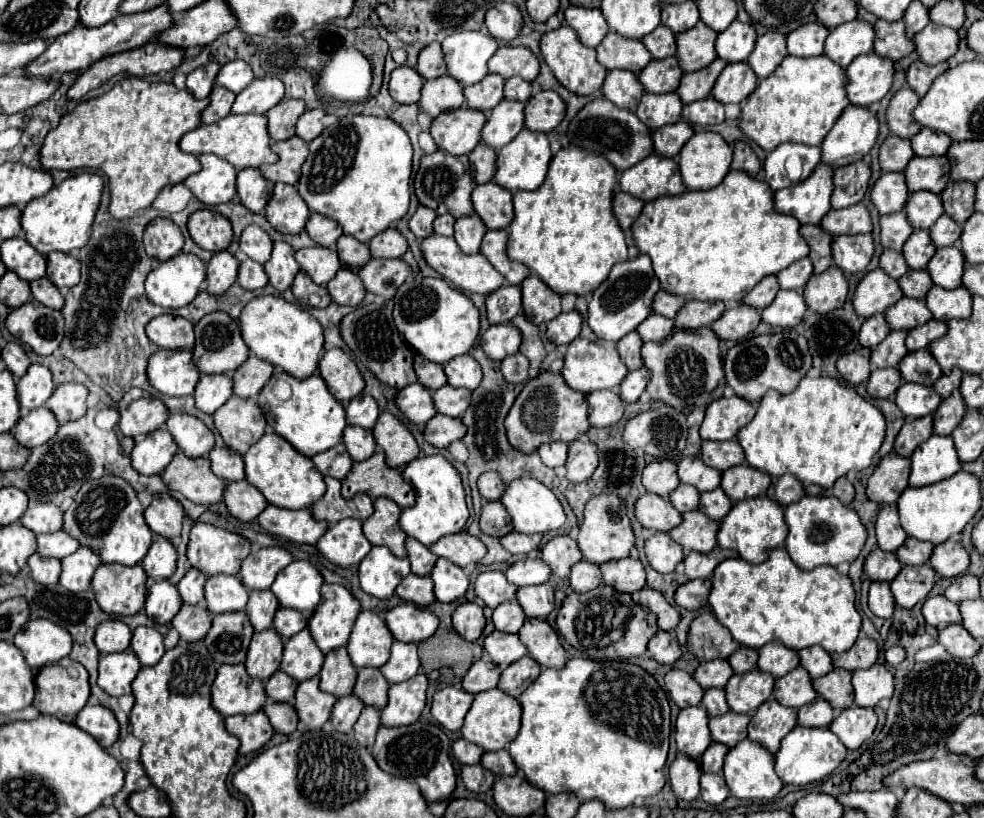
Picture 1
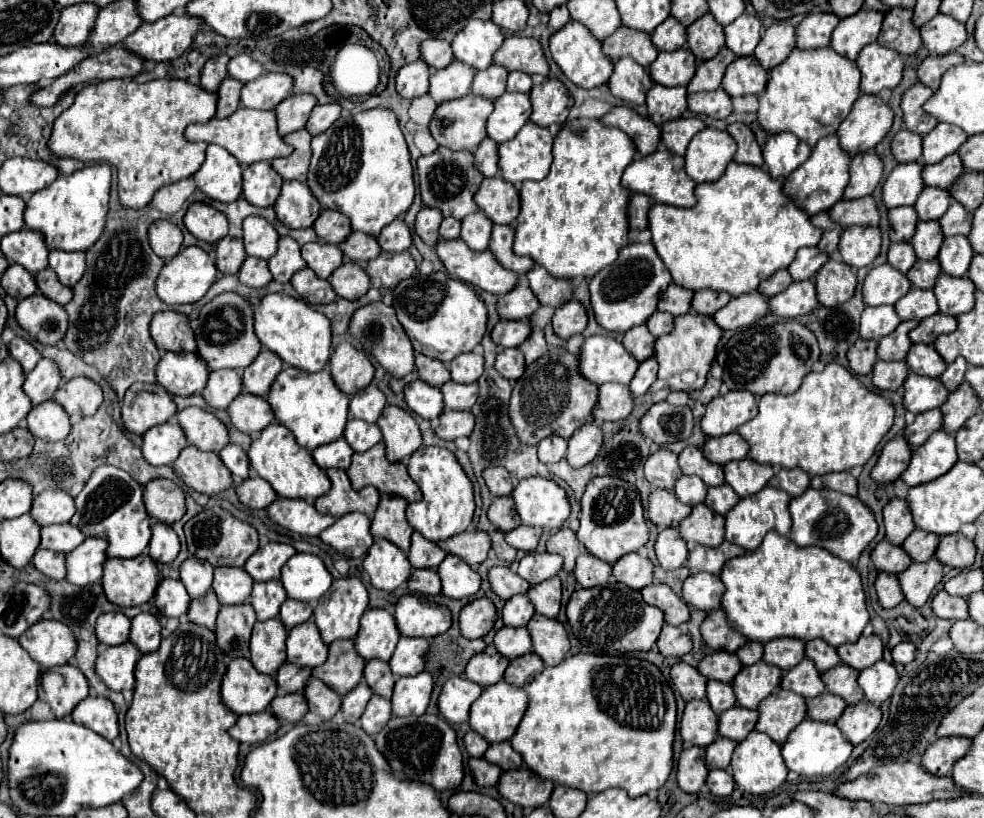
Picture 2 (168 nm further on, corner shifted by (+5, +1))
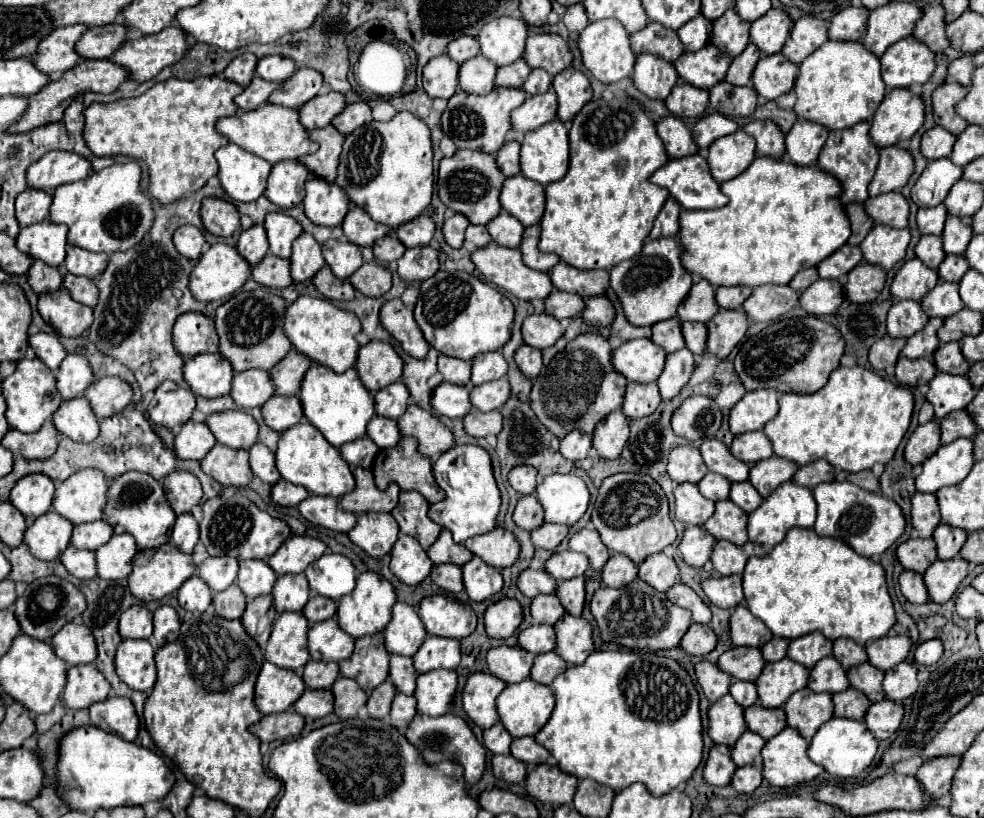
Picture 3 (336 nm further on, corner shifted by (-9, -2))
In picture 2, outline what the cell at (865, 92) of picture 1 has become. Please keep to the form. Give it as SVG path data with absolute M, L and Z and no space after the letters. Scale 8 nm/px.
M878 43L866 45L860 51L856 65L862 73L860 91L866 95L876 95L880 89L894 89L902 79L902 57Z

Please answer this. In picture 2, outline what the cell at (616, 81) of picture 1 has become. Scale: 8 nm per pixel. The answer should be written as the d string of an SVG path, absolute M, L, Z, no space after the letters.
M630 57L618 59L614 63L614 73L608 79L610 93L626 103L644 105L646 93L652 87L652 79L644 67L634 63Z

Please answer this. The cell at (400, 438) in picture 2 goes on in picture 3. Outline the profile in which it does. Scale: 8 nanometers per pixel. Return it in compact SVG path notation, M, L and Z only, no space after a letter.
M410 404L404 416L398 420L402 436L412 436L418 440L418 448L424 456L438 458L442 452L454 446L454 434L448 426L444 426L434 414L422 410L416 404Z

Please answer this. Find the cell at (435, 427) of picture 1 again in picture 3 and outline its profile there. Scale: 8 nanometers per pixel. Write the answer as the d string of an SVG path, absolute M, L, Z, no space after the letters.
M472 410L470 414L464 416L464 430L470 434L470 436L476 436L476 438L484 438L484 436L490 436L490 434L498 434L502 428L502 416L498 410L492 410L492 412L476 412Z

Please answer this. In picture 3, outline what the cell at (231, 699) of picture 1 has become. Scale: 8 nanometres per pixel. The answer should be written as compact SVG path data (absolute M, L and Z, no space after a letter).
M264 662L256 682L256 708L262 714L286 712L304 690L306 684L294 670L282 670Z

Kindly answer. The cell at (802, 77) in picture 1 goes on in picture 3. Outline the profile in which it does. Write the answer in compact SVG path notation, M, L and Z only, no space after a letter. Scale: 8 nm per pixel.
M828 40L800 64L794 92L798 96L794 106L798 118L818 122L828 130L840 130L872 120L876 108L884 100L886 84L880 76L878 56L866 50L862 42L836 44L836 40Z

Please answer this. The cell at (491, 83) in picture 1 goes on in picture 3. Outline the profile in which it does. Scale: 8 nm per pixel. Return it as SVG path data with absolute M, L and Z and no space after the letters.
M524 58L500 66L498 74L496 74L496 86L508 86L508 88L520 88L524 84L524 80L528 78L528 74L532 72L532 68L528 66L528 62Z

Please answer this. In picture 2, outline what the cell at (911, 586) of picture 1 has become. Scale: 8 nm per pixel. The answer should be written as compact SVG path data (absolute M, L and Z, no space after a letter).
M932 557L926 563L912 563L906 571L898 573L896 577L902 585L904 599L914 607L922 607L932 595L932 589L940 583L942 573L944 565Z

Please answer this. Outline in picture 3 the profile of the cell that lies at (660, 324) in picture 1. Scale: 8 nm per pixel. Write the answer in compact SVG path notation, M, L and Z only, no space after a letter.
M682 322L682 334L686 340L686 348L694 352L694 356L702 356L706 352L706 338L708 338L708 326L700 322Z

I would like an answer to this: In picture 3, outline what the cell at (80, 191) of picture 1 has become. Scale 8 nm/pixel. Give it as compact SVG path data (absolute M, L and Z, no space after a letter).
M132 160L92 172L86 180L58 186L54 190L48 218L56 224L66 224L70 228L68 244L80 246L88 252L114 254L134 248L146 232L150 232L154 220L152 198L142 190L140 180L142 168Z

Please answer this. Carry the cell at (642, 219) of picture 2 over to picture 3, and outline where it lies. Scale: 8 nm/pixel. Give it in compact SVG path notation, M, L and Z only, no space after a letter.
M670 196L664 204L664 208L660 210L658 218L654 220L654 228L650 232L650 238L662 238L662 236L676 236L680 230L680 204Z

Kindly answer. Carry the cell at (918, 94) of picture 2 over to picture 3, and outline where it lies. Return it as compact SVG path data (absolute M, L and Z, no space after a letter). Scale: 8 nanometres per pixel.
M944 82L942 86L938 86L932 94L934 100L934 118L936 124L950 130L952 134L960 134L966 130L966 120L960 118L956 114L956 104L966 96L966 88L962 84L956 82Z

